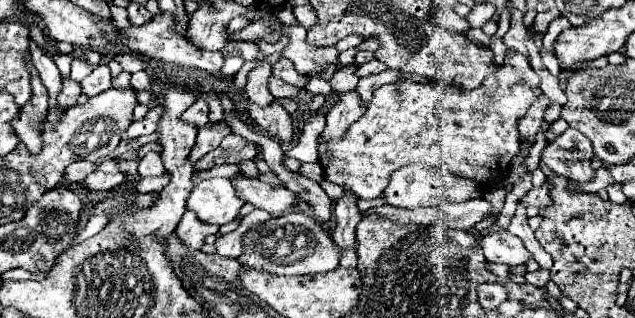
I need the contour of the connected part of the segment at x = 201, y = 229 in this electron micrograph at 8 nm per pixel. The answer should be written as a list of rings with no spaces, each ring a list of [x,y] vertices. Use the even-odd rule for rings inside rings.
[[[186,211],[184,217],[180,219],[178,227],[176,227],[176,237],[186,247],[190,247],[192,251],[198,251],[198,249],[202,249],[204,239],[208,235],[216,235],[218,229],[220,229],[218,225],[208,225],[208,223],[198,221],[198,217],[194,215],[194,211]]]

